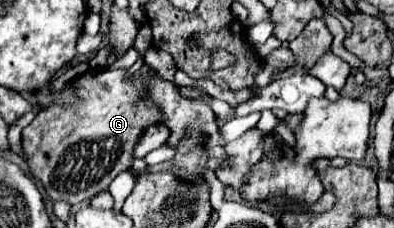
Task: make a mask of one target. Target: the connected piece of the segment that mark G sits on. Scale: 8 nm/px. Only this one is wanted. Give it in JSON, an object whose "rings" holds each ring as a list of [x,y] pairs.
{"rings":[[[143,65],[125,79],[125,69],[91,69],[75,81],[83,97],[77,109],[63,109],[59,105],[45,107],[31,125],[23,129],[21,145],[25,163],[31,175],[43,183],[53,203],[67,201],[69,205],[77,205],[91,199],[107,191],[111,181],[131,167],[137,137],[143,129],[159,121],[159,109],[151,103],[143,103],[145,77],[149,71],[149,65]]]}

